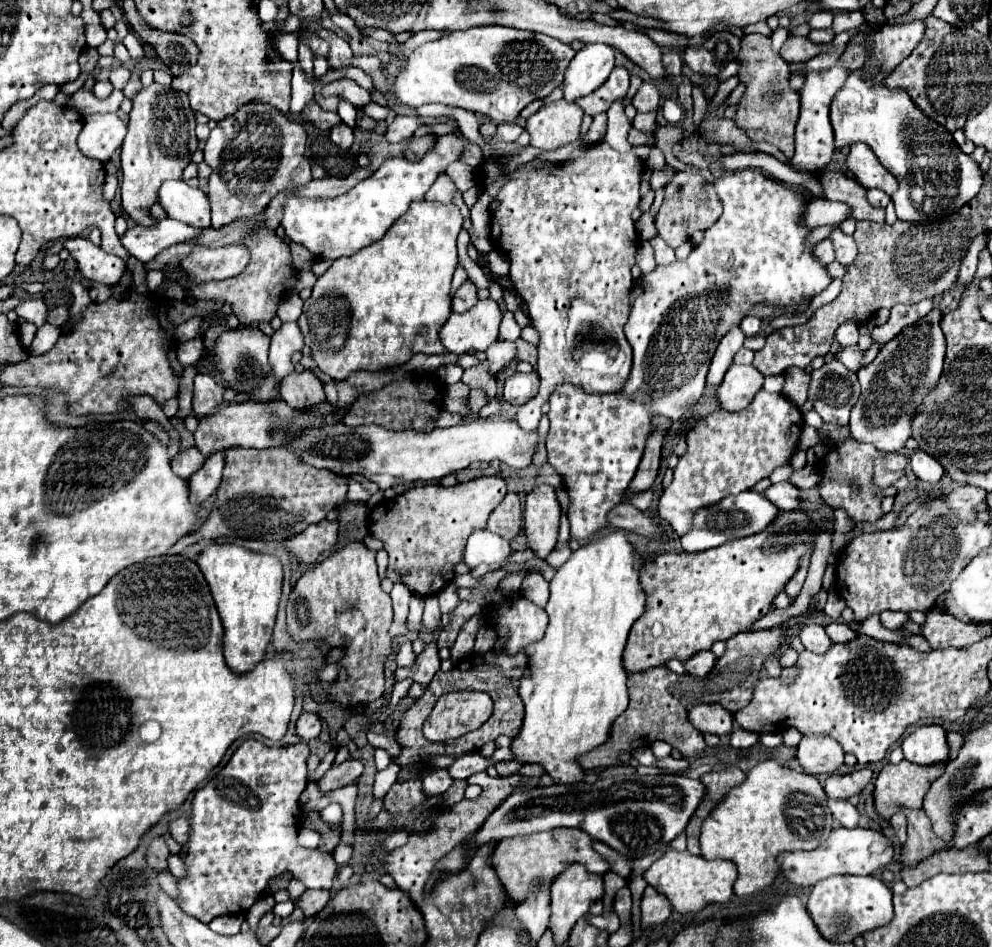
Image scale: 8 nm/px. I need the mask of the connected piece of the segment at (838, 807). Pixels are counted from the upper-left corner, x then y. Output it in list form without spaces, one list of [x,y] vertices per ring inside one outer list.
[[[829,799],[829,809],[831,809],[833,817],[843,827],[857,827],[859,813],[857,813],[857,807],[851,805],[851,801],[845,801],[845,799]]]

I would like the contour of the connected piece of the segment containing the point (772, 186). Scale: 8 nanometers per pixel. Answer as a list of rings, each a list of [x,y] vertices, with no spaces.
[[[743,169],[743,171],[735,171],[731,175],[719,177],[715,181],[715,191],[723,201],[723,215],[713,227],[709,227],[705,231],[705,239],[691,251],[691,255],[687,259],[675,261],[669,267],[657,267],[653,273],[643,277],[643,293],[635,299],[635,303],[631,307],[629,321],[627,321],[627,341],[631,343],[631,349],[633,349],[633,367],[631,367],[631,373],[629,373],[629,379],[627,379],[625,387],[621,391],[617,391],[617,393],[611,393],[611,395],[591,395],[591,393],[585,393],[583,387],[577,387],[573,383],[561,383],[561,385],[555,387],[553,395],[549,397],[551,409],[549,409],[547,415],[549,415],[549,421],[551,421],[551,427],[549,427],[549,433],[547,433],[547,457],[549,457],[549,465],[563,477],[563,485],[565,485],[565,491],[569,495],[569,511],[567,511],[567,515],[569,515],[569,523],[571,523],[571,539],[573,541],[587,541],[593,535],[597,535],[601,529],[609,527],[607,513],[621,501],[623,493],[627,491],[627,487],[629,487],[629,483],[631,483],[631,479],[633,479],[633,475],[637,471],[637,465],[639,465],[643,449],[645,449],[645,441],[653,431],[653,425],[651,425],[653,415],[661,415],[661,417],[667,417],[671,421],[679,421],[699,401],[699,397],[703,395],[705,377],[707,377],[707,371],[709,371],[711,357],[713,357],[721,337],[729,331],[729,327],[741,323],[741,319],[747,315],[747,311],[753,307],[753,303],[767,303],[767,305],[773,305],[773,307],[793,307],[793,309],[797,309],[799,305],[805,305],[807,301],[811,301],[817,293],[821,293],[833,281],[827,275],[825,265],[821,265],[817,259],[813,259],[813,255],[811,255],[813,247],[809,247],[805,243],[805,239],[807,239],[807,235],[811,231],[803,225],[805,203],[803,203],[799,193],[795,193],[793,189],[789,189],[781,181],[765,177],[757,169]]]

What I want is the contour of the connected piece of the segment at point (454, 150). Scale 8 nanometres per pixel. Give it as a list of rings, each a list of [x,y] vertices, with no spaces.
[[[457,133],[443,135],[439,137],[439,145],[433,147],[419,163],[411,163],[403,157],[389,157],[371,177],[363,179],[351,191],[335,199],[321,201],[289,195],[281,225],[291,241],[307,247],[317,259],[339,259],[343,255],[353,255],[359,249],[379,241],[395,219],[407,213],[413,201],[423,201],[439,173],[445,173],[449,163],[459,161],[465,149],[467,139],[461,139]]]

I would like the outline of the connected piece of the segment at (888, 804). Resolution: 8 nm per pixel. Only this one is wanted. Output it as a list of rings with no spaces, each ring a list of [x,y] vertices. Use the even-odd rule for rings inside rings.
[[[901,761],[899,765],[893,765],[893,763],[887,763],[877,781],[875,781],[875,791],[873,791],[873,801],[875,801],[875,811],[879,813],[879,817],[883,817],[885,821],[891,819],[891,815],[901,809],[901,807],[907,807],[907,809],[921,809],[923,805],[923,797],[925,793],[929,791],[931,783],[935,779],[939,779],[943,775],[943,769],[945,769],[945,763],[941,765],[913,765],[909,761]]]

